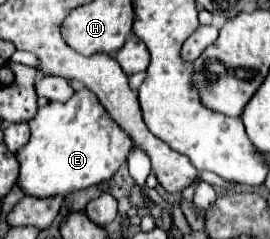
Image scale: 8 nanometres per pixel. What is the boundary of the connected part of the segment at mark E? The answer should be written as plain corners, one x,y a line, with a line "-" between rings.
90,89
76,91
66,103
50,101
38,109
28,125
32,129
30,143
16,155
20,161
18,185
26,195
34,197
68,195
108,181
126,163
134,147
132,139
112,121

